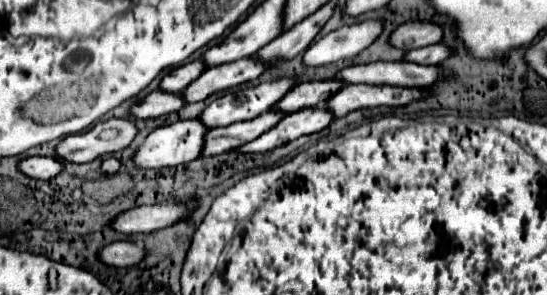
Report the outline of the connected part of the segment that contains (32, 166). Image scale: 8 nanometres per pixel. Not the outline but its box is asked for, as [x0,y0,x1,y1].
[19,156,63,180]

